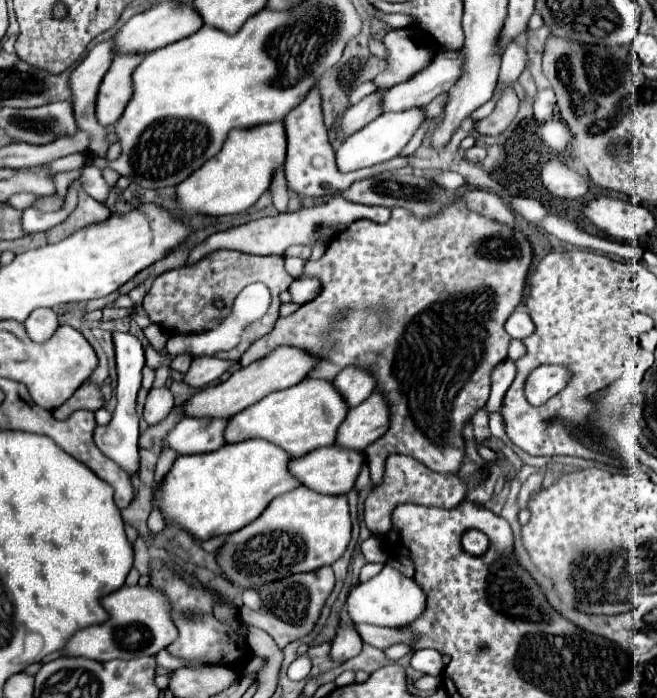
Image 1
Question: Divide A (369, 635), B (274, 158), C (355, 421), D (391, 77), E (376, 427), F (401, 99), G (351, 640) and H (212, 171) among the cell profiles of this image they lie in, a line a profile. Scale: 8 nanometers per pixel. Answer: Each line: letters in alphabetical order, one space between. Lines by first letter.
A
B H
C E
D
F
G

